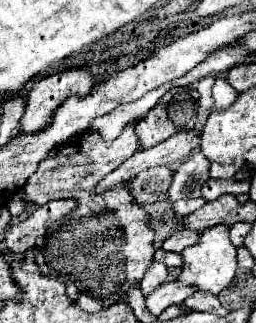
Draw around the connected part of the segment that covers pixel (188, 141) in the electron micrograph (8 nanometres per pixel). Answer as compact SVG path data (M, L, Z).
M189 131L189 133L177 133L171 139L151 147L151 149L143 149L139 153L135 153L135 157L129 157L127 161L123 161L115 171L111 171L107 177L101 179L101 183L97 183L95 193L103 193L107 189L113 189L125 181L129 181L131 177L135 177L137 173L149 169L149 167L157 167L157 165L173 165L181 159L187 159L189 153L199 145L199 137Z

